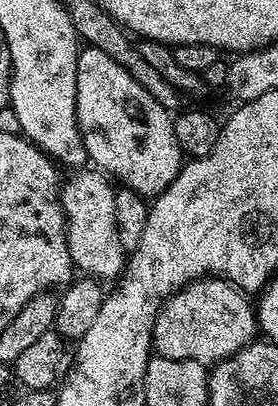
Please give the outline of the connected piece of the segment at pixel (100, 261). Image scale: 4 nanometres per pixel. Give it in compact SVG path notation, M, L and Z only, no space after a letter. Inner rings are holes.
M75 171L75 176L60 188L62 209L66 215L68 250L79 273L99 282L114 282L122 275L127 258L127 253L120 246L120 234L116 226L116 188L101 171L88 171Z

